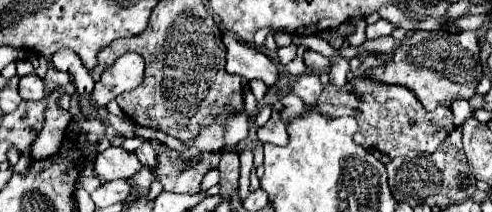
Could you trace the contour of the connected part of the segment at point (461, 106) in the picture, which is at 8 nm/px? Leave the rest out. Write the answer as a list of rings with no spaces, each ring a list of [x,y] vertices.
[[[457,100],[452,104],[452,111],[454,114],[453,123],[459,126],[468,118],[471,110],[467,100]]]

